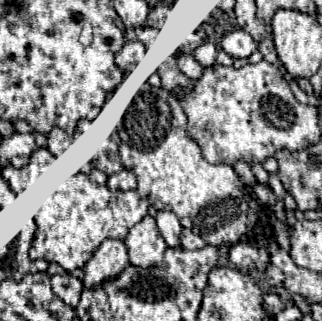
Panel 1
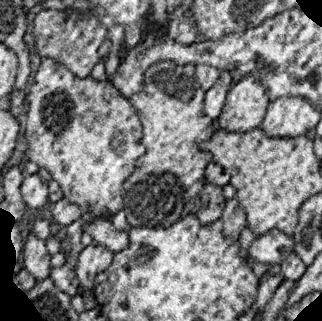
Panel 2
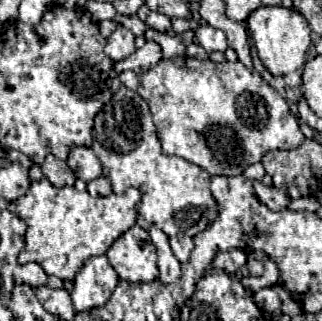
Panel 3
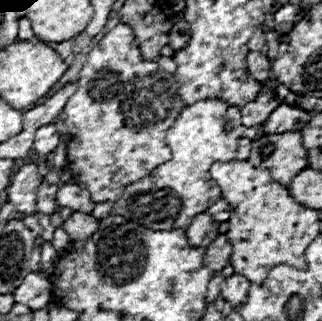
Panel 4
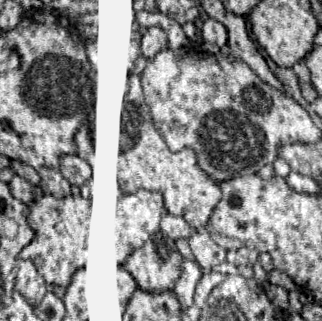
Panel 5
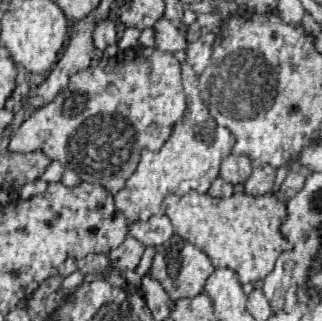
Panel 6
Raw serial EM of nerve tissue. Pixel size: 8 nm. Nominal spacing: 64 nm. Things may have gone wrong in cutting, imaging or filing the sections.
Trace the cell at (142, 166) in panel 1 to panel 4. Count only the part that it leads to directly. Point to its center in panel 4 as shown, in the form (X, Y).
(206, 132)

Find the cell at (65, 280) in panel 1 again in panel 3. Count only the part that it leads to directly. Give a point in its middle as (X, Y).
(59, 302)

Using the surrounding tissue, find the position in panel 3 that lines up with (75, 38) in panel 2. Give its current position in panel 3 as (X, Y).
(296, 174)

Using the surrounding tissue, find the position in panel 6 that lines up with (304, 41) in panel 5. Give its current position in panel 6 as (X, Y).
(17, 49)

